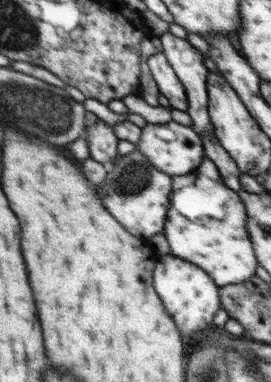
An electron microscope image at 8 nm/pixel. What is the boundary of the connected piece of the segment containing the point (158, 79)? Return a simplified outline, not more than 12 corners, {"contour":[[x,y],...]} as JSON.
{"contour":[[158,52],[147,64],[160,93],[172,109],[187,111],[185,87]]}

